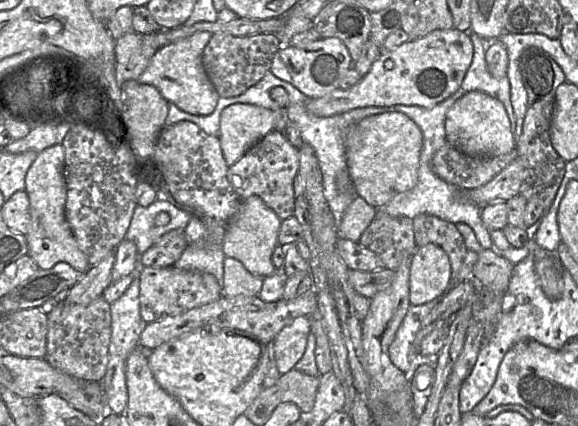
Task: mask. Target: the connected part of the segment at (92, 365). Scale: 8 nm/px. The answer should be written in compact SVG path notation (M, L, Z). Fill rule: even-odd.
M103 297L88 305L62 301L46 315L48 333L45 360L79 381L101 382L106 373L111 338L110 304Z

